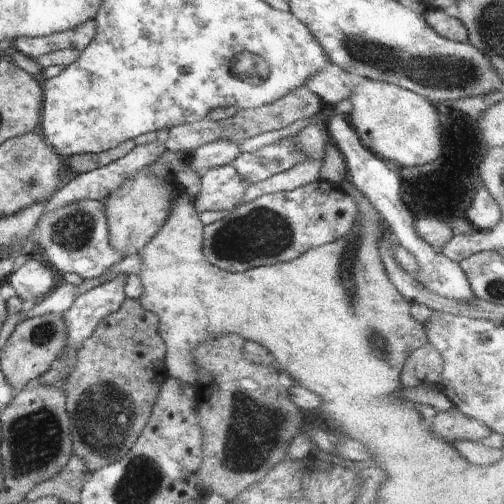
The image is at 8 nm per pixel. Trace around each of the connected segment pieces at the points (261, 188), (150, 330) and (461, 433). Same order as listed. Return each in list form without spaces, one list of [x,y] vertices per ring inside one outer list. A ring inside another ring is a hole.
[[[323,160],[304,161],[267,180],[250,185],[250,188],[246,190],[244,199],[250,201],[262,196],[262,194],[288,192],[308,185],[310,182],[318,181],[321,179],[322,163]]]
[[[126,297],[122,307],[106,316],[76,354],[76,366],[62,383],[65,409],[72,436],[72,454],[84,460],[86,472],[94,472],[124,457],[142,434],[158,400],[162,384],[169,377],[164,366],[166,348],[158,333],[158,318],[140,306],[138,300]]]
[[[456,406],[434,416],[434,432],[450,440],[470,440],[479,442],[492,434],[492,430],[462,414]]]

